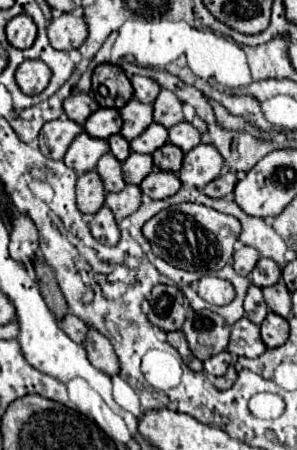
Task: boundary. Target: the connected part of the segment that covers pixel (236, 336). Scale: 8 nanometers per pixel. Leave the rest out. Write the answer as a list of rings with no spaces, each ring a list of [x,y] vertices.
[[[247,317],[239,319],[233,327],[231,327],[231,339],[229,339],[229,353],[235,355],[243,355],[249,359],[259,357],[261,353],[265,353],[265,343],[259,335],[259,325],[251,323]]]

